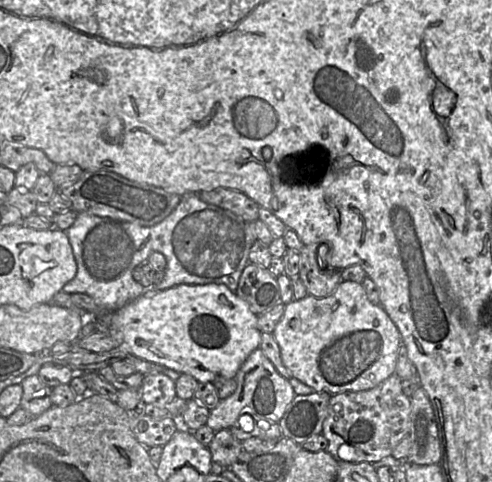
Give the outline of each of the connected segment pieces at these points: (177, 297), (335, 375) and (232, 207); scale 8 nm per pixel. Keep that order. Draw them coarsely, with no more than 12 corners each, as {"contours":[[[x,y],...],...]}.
{"contours":[[[218,283],[146,289],[96,326],[199,383],[235,378],[257,315]],[[362,284],[285,304],[292,377],[331,395],[395,374],[400,332]],[[217,187],[197,194],[246,223],[257,220],[259,205],[244,193]]]}

